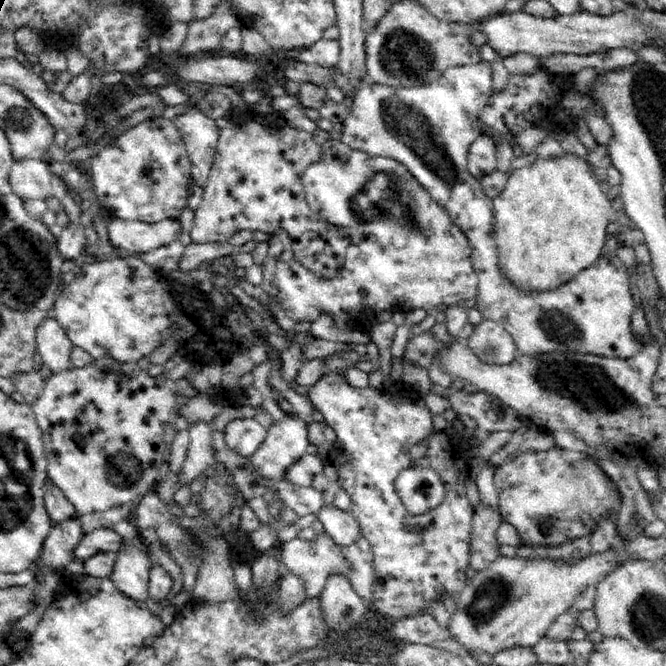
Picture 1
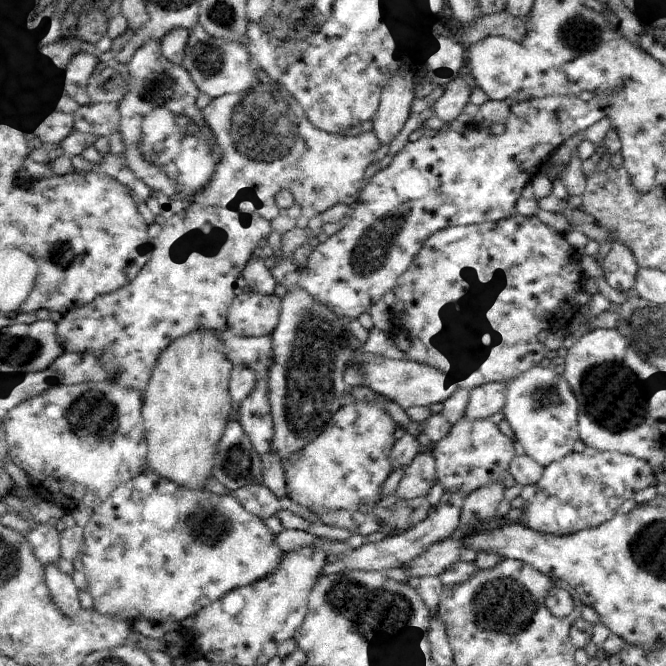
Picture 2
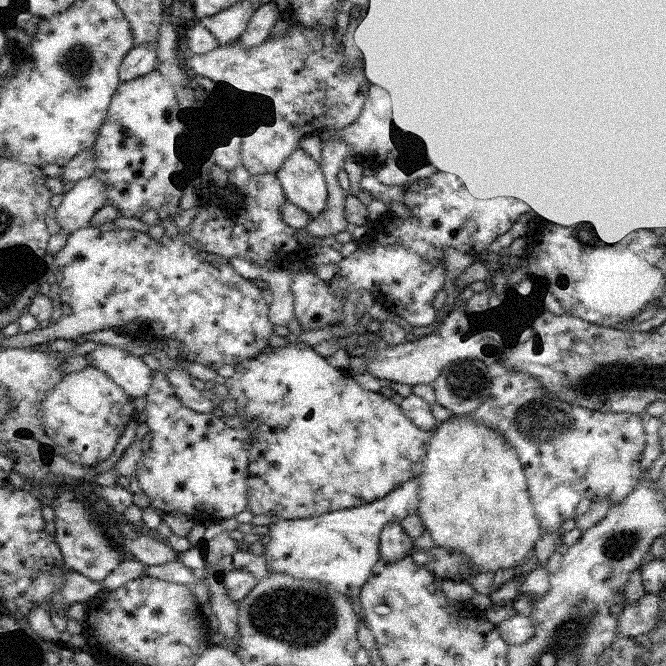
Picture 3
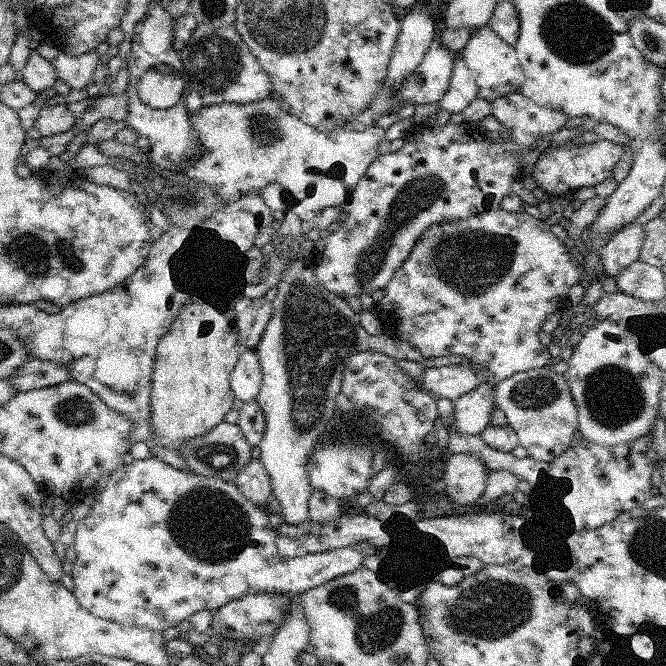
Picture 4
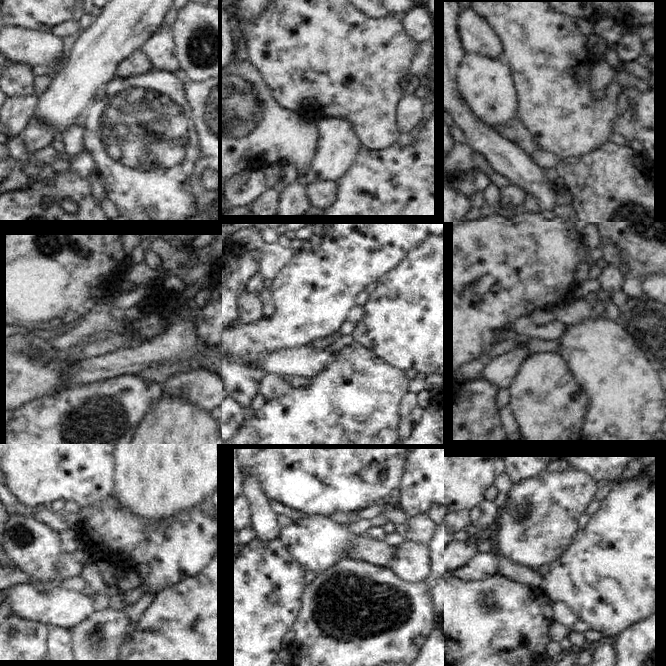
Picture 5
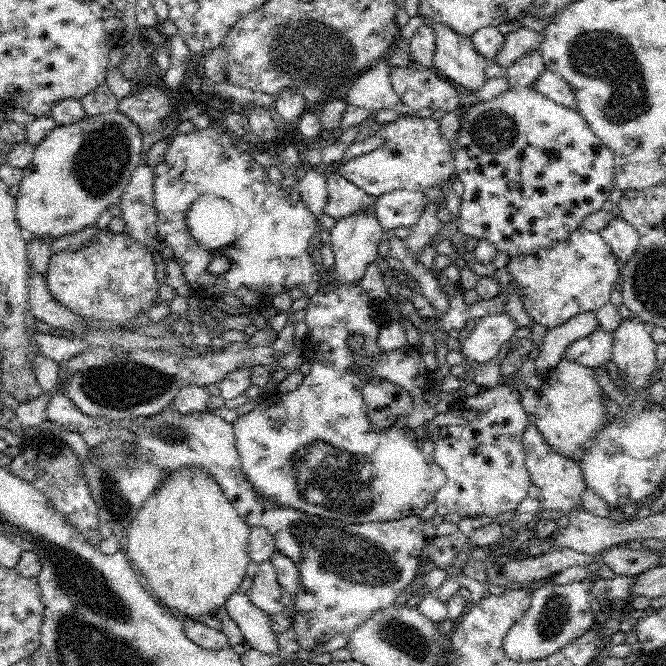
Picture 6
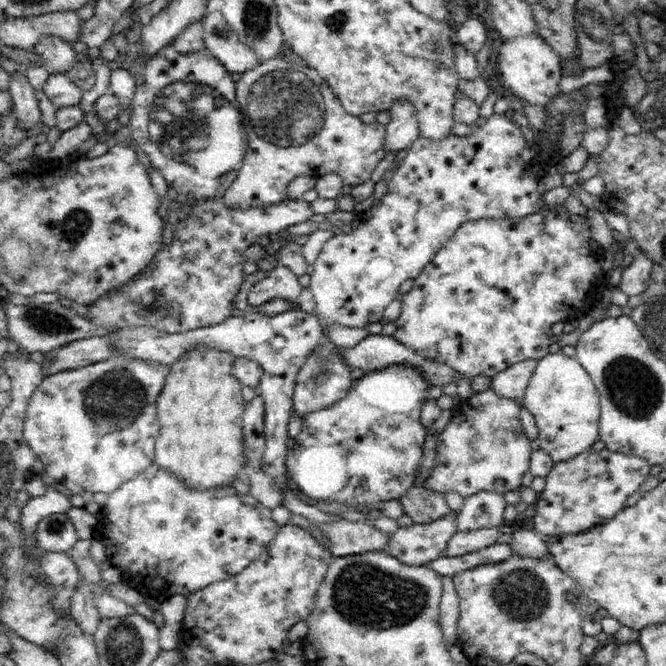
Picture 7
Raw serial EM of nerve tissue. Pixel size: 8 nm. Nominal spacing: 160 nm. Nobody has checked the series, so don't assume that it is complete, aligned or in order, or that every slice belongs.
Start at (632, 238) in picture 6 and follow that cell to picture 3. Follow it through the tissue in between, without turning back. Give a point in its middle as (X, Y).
(89, 194)

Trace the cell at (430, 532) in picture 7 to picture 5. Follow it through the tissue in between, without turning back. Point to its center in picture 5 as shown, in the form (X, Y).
(411, 562)

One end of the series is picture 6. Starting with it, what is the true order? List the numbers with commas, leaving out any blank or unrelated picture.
6, 1, 3, 5, 7, 2, 4

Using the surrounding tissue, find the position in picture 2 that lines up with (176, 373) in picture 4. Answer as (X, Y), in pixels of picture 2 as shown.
(176, 373)

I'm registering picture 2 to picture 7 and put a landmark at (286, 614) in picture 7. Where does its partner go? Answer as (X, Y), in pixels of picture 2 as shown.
(277, 630)

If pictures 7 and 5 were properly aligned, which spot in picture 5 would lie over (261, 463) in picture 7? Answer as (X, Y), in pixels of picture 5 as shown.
(239, 475)

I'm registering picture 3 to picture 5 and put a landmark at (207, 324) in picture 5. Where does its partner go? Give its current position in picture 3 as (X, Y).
(441, 319)

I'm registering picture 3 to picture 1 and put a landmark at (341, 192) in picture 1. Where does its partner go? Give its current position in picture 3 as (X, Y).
(271, 472)

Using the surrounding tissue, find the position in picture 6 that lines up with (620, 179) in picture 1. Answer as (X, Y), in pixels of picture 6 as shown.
(139, 588)

